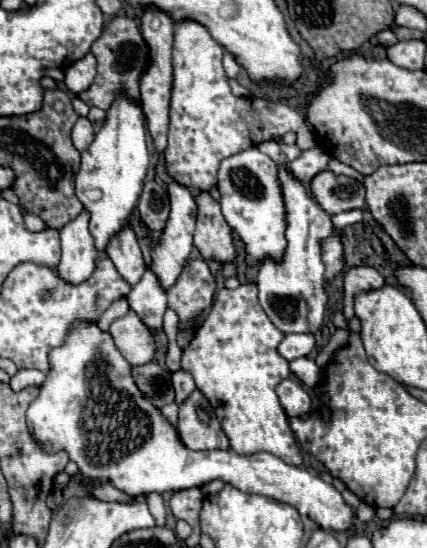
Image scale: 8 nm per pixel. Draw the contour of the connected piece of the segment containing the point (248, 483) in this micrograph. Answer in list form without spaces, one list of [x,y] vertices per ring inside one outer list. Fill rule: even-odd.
[[[73,323],[73,331],[67,335],[65,343],[49,353],[51,371],[47,373],[45,383],[41,385],[39,397],[27,409],[27,423],[33,431],[33,437],[45,445],[47,451],[67,451],[71,461],[79,465],[79,471],[85,479],[109,479],[119,491],[127,495],[139,493],[165,493],[181,491],[189,487],[201,487],[213,479],[223,479],[225,483],[237,487],[245,493],[255,493],[271,497],[295,507],[301,515],[311,517],[323,529],[345,531],[353,527],[355,513],[343,503],[341,493],[331,485],[321,481],[317,475],[311,475],[305,469],[287,465],[269,453],[257,455],[237,455],[235,451],[189,451],[177,431],[165,421],[157,407],[153,407],[137,387],[133,387],[133,377],[129,375],[131,365],[119,355],[109,333],[99,331],[95,323]]]

